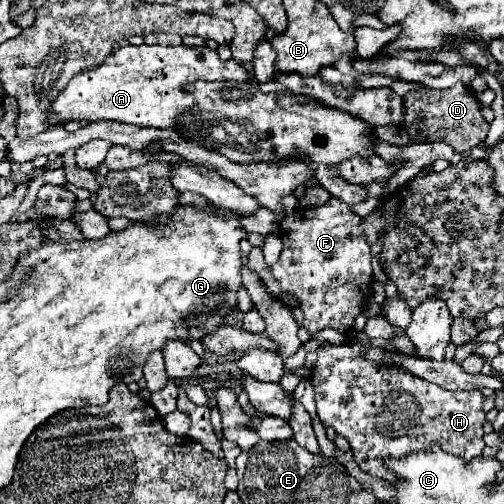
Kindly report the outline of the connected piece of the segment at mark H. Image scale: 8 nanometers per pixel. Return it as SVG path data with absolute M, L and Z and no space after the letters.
M349 342L339 346L321 344L317 348L317 364L309 378L315 390L319 420L325 428L333 428L349 442L355 462L363 472L395 484L399 478L387 466L387 458L405 458L431 442L465 462L481 456L485 448L481 391L435 392L437 386L427 380L363 360L367 348L359 344L351 346Z

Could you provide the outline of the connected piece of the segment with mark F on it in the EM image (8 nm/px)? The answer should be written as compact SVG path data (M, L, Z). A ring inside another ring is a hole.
M331 198L317 210L299 208L281 222L279 238L283 252L271 268L281 290L299 302L303 312L303 328L311 336L331 326L339 332L353 328L353 322L363 314L373 282L371 248L359 228L359 216L339 198Z

